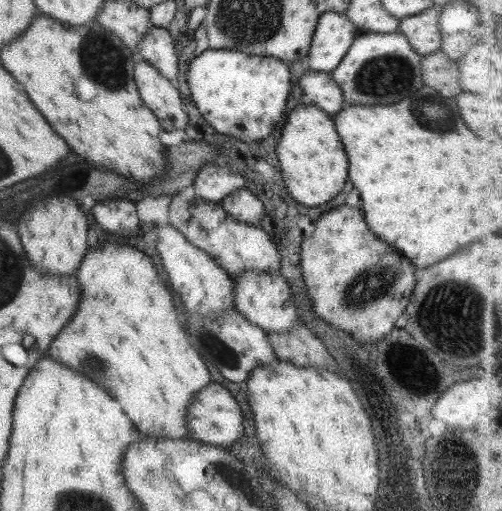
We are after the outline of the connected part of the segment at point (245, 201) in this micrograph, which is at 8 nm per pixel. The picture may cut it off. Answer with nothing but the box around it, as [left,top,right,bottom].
[219,188,264,226]

